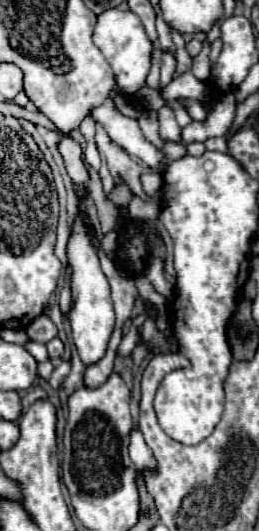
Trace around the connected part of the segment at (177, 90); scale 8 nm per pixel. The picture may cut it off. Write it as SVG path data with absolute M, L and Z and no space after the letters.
M190 71L180 73L174 77L166 87L162 89L162 97L166 101L178 99L204 99L206 97L206 87L202 81L198 81Z

